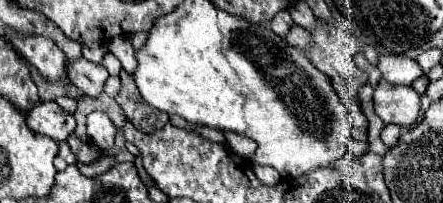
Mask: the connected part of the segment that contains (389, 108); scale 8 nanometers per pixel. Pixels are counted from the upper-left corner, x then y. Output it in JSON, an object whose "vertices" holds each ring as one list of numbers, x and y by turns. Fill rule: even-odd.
{"vertices":[[381,80,375,88,375,112,385,124,411,128,419,120,421,96,413,90,413,86]]}

